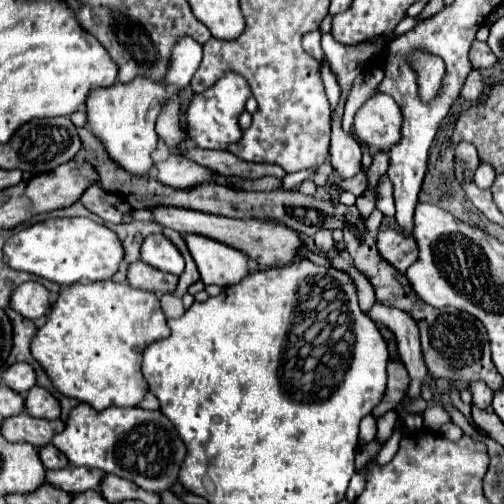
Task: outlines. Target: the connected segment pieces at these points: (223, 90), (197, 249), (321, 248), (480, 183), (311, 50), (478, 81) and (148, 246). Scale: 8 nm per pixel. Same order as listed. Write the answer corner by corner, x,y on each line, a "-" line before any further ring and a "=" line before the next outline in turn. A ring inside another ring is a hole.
224,72
224,76
206,92
194,94
184,116
186,116
186,136
198,148
212,148
212,150
226,150
230,144
236,144
242,138
242,128
238,124
240,114
244,112
246,100
252,96
252,90
240,74
=
184,234
184,242
200,270
204,284
230,286
248,274
246,256
230,246
212,242
200,234
=
320,230
316,234
316,248
318,248
318,252
328,252
332,246
334,246
332,232
330,230
=
480,164
478,170
476,170
476,176
474,176
474,182
476,182
478,188
482,188
482,190
490,190
494,178
496,178
496,174
494,174
492,166
488,166
488,164
=
314,30
314,32
308,32
304,34
302,38
302,46
308,54
312,54
316,60
322,60
324,58
324,52
320,48
320,30
=
472,70
464,82
464,88
460,88
460,98
468,102
478,102
484,90
484,76
478,70
=
152,234
142,244
142,260
158,270
180,276
184,272
184,258
164,234

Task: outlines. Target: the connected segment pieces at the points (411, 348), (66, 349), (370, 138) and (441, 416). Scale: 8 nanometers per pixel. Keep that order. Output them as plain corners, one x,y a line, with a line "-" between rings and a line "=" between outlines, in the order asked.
376,302
370,308
368,316
374,322
382,322
396,336
400,358
412,380
408,396
420,396
420,386
426,376
426,366
420,350
420,334
416,334
416,322
412,322
412,318
408,318
408,314
404,314
402,310
396,310
394,306
380,306
380,302
=
112,280
78,282
60,292
52,304
46,324
32,340
32,356
64,396
86,402
94,410
104,410
110,404
138,406
148,392
140,372
144,348
168,334
156,294
=
376,94
356,112
354,130
372,150
390,152
400,142
402,120
400,106
388,94
=
442,406
426,408
422,418
424,418
424,428
428,428
428,430
438,430
442,424
450,422
450,416
442,410

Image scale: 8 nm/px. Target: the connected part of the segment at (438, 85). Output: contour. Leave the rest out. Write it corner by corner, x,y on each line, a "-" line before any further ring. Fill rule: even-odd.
414,50
408,58
408,64
416,72
418,82
418,96
422,102
432,102
440,90
442,90
442,78
444,78
444,60
440,56
430,56
424,50

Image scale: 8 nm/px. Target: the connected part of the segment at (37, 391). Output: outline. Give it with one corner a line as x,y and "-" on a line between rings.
34,386
28,392
26,410
30,416
36,416
36,418
48,418
48,420
60,418
60,402
46,388
40,388
40,386

